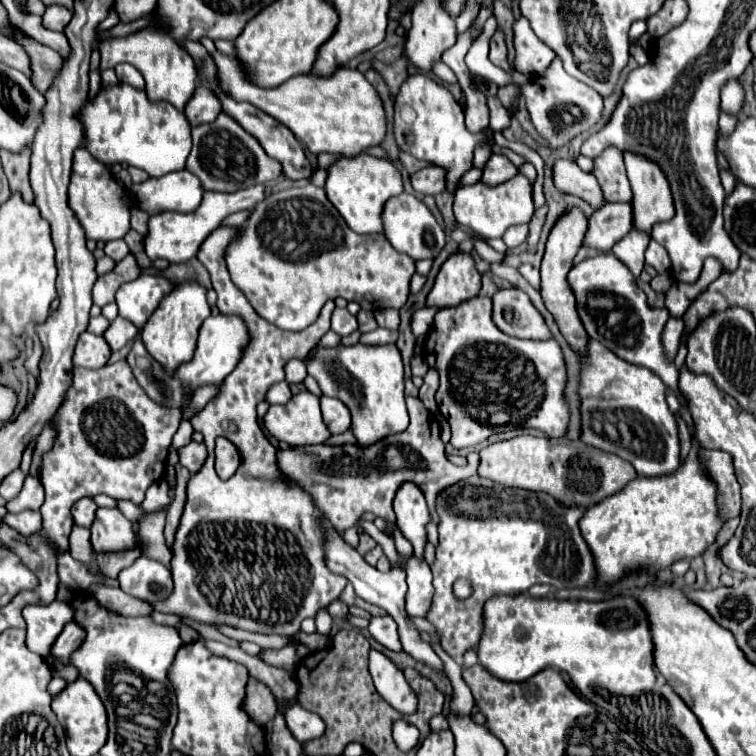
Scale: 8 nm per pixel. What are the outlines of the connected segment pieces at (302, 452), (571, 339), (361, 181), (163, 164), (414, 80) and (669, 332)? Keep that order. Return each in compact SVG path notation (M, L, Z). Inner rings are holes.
M406 396L405 401L411 417L409 427L403 433L385 437L383 441L377 441L367 449L359 445L315 445L277 451L277 461L283 475L299 485L305 485L305 489L313 495L315 505L325 513L325 517L339 533L357 525L363 513L373 513L377 517L393 521L393 497L397 489L407 481L415 483L423 491L431 519L435 525L439 525L439 515L435 509L439 493L477 473L479 455L475 451L469 453L467 465L463 467L447 461L439 421L435 419L435 415L425 409L418 397Z
M571 207L567 211L567 215L563 215L557 225L553 227L549 239L547 239L547 247L545 247L545 257L541 261L541 297L543 297L543 303L547 307L547 311L553 315L561 335L565 337L565 341L569 343L569 347L577 353L577 355L585 355L587 349L589 349L589 335L579 319L579 313L577 313L577 305L575 305L575 293L567 281L567 273L571 271L573 267L573 259L577 255L577 251L581 249L583 245L583 239L585 239L585 233L587 233L587 219L585 215L581 213L581 209L577 207Z
M359 153L357 157L339 159L333 167L329 167L329 177L325 183L325 193L335 209L341 213L345 223L359 235L383 235L385 227L381 221L383 205L387 199L403 193L401 173L387 159L377 159L367 153Z
M113 85L101 89L93 101L87 101L83 107L83 127L85 127L85 147L87 151L101 163L127 163L143 169L149 177L163 177L173 171L185 169L185 159L191 151L191 125L183 113L177 109L159 109L159 105L151 105L147 95L139 89L131 89L131 85Z
M423 75L407 77L395 97L393 137L401 151L413 155L415 159L447 169L445 189L451 195L457 191L463 173L473 167L473 149L485 140L482 132L473 134L467 131L463 109L453 99L453 95Z
M669 319L665 325L665 331L663 331L663 345L665 345L669 359L673 359L677 353L681 333L683 333L683 321L681 319Z

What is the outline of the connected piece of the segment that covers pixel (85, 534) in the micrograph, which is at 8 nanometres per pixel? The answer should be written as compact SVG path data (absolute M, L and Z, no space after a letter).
M73 527L71 537L69 537L69 547L71 547L71 555L77 561L87 563L91 569L97 571L97 565L93 561L93 553L91 553L91 543L89 543L89 529L83 527Z

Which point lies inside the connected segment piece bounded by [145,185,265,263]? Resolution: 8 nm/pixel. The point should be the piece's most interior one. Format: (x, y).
(175, 236)

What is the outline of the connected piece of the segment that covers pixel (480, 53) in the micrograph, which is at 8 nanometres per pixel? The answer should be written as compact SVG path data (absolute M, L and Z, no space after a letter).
M492 14L485 22L483 32L476 41L471 45L467 55L465 56L465 63L470 73L475 76L482 76L487 80L495 83L498 87L505 86L509 83L525 84L531 82L531 79L513 69L507 73L503 69L491 64L489 53L489 39L492 37L497 29L497 21Z

